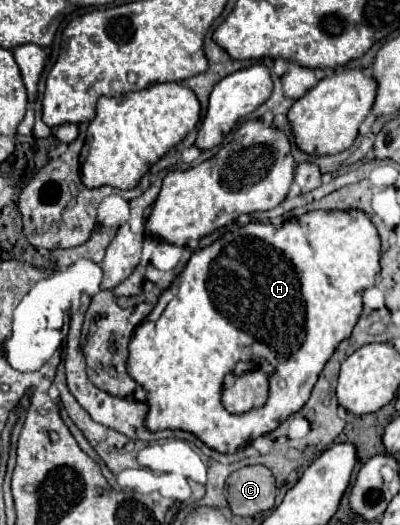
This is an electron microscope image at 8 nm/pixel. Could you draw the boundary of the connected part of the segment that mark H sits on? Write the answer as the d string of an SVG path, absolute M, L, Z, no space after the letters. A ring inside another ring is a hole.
M309 211L309 213L301 215L301 217L285 221L281 227L275 227L271 223L267 223L267 225L265 223L249 223L249 225L241 227L239 231L227 231L221 239L217 239L209 247L193 253L187 267L179 273L179 277L171 283L171 287L159 297L155 309L135 329L133 337L131 337L131 343L129 343L127 371L143 387L143 391L147 393L149 413L145 417L145 427L149 431L163 431L163 429L189 431L199 441L203 441L207 447L211 447L211 449L215 449L219 453L235 453L235 451L247 447L257 437L263 437L263 435L275 431L279 427L283 415L287 419L287 417L295 415L307 403L321 369L325 367L325 363L329 361L329 357L333 355L337 345L351 335L353 325L357 323L357 319L361 315L361 309L363 309L363 305L361 305L363 291L373 287L375 275L379 273L379 251L381 251L381 245L379 245L377 229L375 229L375 225L369 221L369 217L365 213L361 213L361 211L347 211L347 213L345 211ZM239 361L253 361L253 363L267 361L269 365L273 365L273 373L269 377L269 399L267 399L265 407L261 407L261 411L249 411L249 413L243 413L243 415L233 415L233 413L225 411L225 407L221 405L223 375L231 373L235 363L239 363Z

